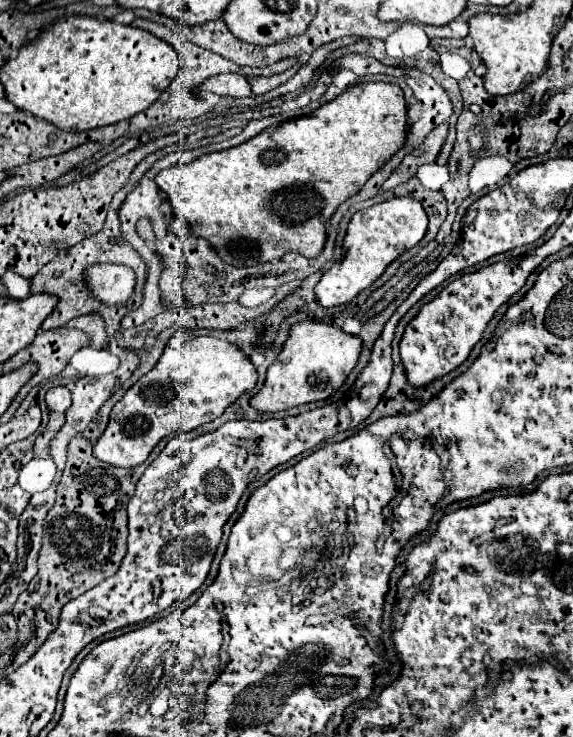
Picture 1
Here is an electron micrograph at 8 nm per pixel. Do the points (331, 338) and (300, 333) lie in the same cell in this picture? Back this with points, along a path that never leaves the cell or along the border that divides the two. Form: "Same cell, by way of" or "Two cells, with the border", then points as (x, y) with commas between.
Same cell, by way of (315, 338)

